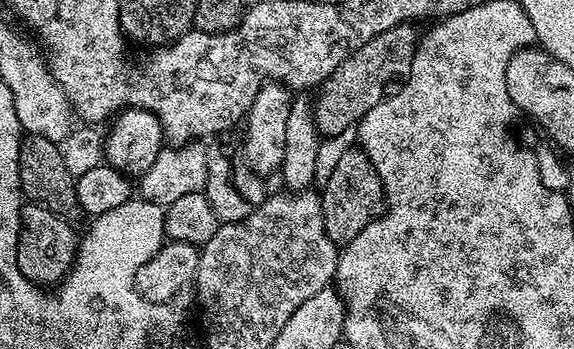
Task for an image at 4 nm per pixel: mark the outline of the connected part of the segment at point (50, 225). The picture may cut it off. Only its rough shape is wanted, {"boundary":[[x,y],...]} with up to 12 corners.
{"boundary":[[41,204],[20,214],[16,268],[56,286],[78,260],[78,232]]}

